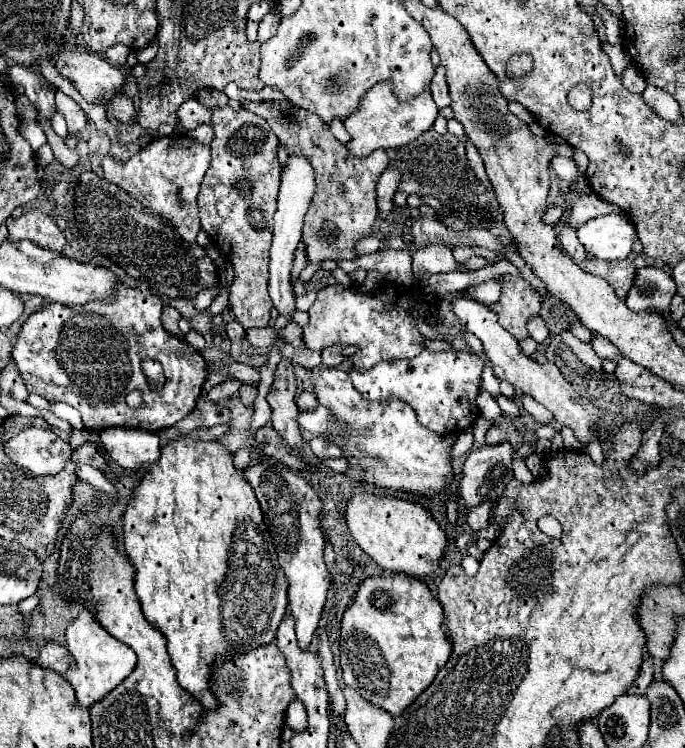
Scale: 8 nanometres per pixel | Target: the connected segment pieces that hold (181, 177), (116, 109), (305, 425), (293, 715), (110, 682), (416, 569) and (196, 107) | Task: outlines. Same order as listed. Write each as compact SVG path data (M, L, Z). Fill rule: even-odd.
M165 136L155 138L147 144L139 154L129 158L123 166L115 166L113 158L107 156L103 160L103 176L111 182L129 192L135 200L147 206L157 216L169 220L183 240L195 242L201 224L199 224L199 206L197 206L197 192L199 184L209 168L209 146L197 144L187 136Z
M123 94L117 96L117 98L109 104L109 112L111 112L119 122L125 122L125 124L133 122L135 116L137 116L137 110L135 110L135 106L133 106L133 100L127 98L127 96L123 96Z
M317 406L313 412L299 412L297 424L301 430L307 430L311 434L325 434L339 428L339 424L333 422L331 416L327 416L327 410L323 406Z
M295 700L295 702L287 708L287 718L285 718L287 726L293 728L293 730L303 730L305 718L307 718L307 714L303 712L303 706L299 704L299 700Z
M85 608L77 618L73 618L67 626L65 636L67 636L67 650L73 654L77 662L77 670L67 672L65 678L71 682L81 706L89 708L91 704L99 702L105 694L117 688L133 672L137 664L135 652L127 644L119 642L109 632L105 632L105 628L97 622L95 608Z
M357 492L347 504L347 526L361 550L367 552L383 570L425 578L439 568L439 562L445 556L447 534L425 508L409 500L379 498L375 494Z
M185 100L179 110L177 110L177 118L181 122L181 126L185 126L187 130L197 128L199 124L209 124L211 122L211 110L201 106L197 100Z

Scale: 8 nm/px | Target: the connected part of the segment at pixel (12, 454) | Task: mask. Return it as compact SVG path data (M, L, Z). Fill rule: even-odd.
M27 428L5 444L5 454L31 474L47 476L65 468L72 449L52 430Z

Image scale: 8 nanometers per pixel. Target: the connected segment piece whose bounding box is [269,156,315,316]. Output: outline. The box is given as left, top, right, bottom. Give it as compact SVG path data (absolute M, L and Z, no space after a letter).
M293 156L287 160L287 168L281 172L281 190L277 198L277 212L275 212L275 228L273 228L273 244L271 244L271 258L269 258L269 294L273 306L283 316L293 316L295 312L295 292L291 286L291 266L295 258L297 244L301 242L301 228L303 218L307 214L311 196L315 192L313 186L313 168L301 156Z

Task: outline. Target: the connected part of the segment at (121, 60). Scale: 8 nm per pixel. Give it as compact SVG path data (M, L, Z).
M115 44L113 48L107 48L107 52L105 52L107 60L109 60L113 66L123 66L129 54L131 54L131 48L127 48L127 46L123 46L123 44Z

